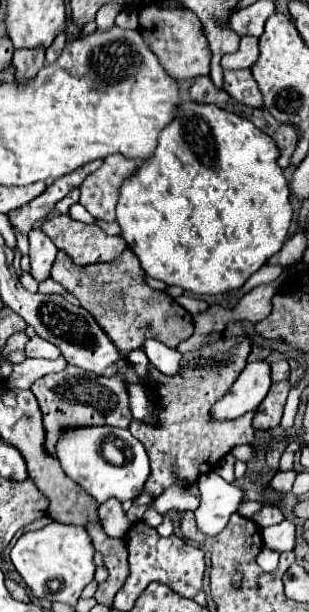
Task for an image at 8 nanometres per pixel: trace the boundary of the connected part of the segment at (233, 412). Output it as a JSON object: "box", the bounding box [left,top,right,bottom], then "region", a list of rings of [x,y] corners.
{"box":[211,361,271,421],"region":[[[265,361],[247,363],[245,371],[231,385],[231,389],[213,405],[211,417],[215,421],[231,421],[259,407],[271,387],[271,367]]]}

